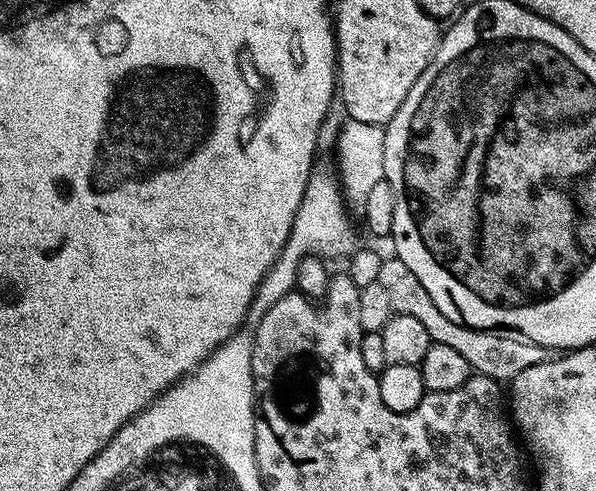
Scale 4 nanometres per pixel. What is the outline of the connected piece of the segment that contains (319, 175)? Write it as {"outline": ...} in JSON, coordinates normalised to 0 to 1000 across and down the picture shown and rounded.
{"outline":[[[534,322],[523,334],[523,352],[513,371],[513,395],[507,395],[507,411],[500,420],[500,436],[490,454],[487,477],[480,485],[480,501],[466,517],[460,542],[440,566],[440,574],[430,593],[430,605],[423,609],[424,646],[443,644],[448,621],[466,615],[480,597],[497,587],[500,566],[500,542],[507,542],[507,525],[515,521],[572,521],[582,525],[597,511],[601,491],[597,473],[591,466],[591,448],[584,442],[586,426],[572,389],[572,373],[567,365],[565,336],[554,324]]]}

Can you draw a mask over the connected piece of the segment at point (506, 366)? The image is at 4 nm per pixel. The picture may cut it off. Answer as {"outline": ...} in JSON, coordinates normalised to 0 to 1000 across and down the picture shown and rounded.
{"outline":[[[646,525],[634,558],[621,572],[621,582],[604,591],[601,633],[612,676],[634,676],[654,648],[674,640],[701,648],[701,656],[715,664],[715,680],[721,680],[725,699],[768,713],[768,721],[777,721],[782,737],[789,737],[794,760],[819,766],[834,778],[857,778],[869,762],[876,762],[876,754],[889,754],[889,745],[903,745],[913,733],[935,733],[943,723],[941,711],[913,709],[861,668],[792,668],[772,652],[748,648],[748,640],[742,640],[742,631],[728,623],[728,607],[715,599],[715,582],[701,574],[701,558],[695,558],[695,550],[681,542],[681,534],[663,525]]]}

